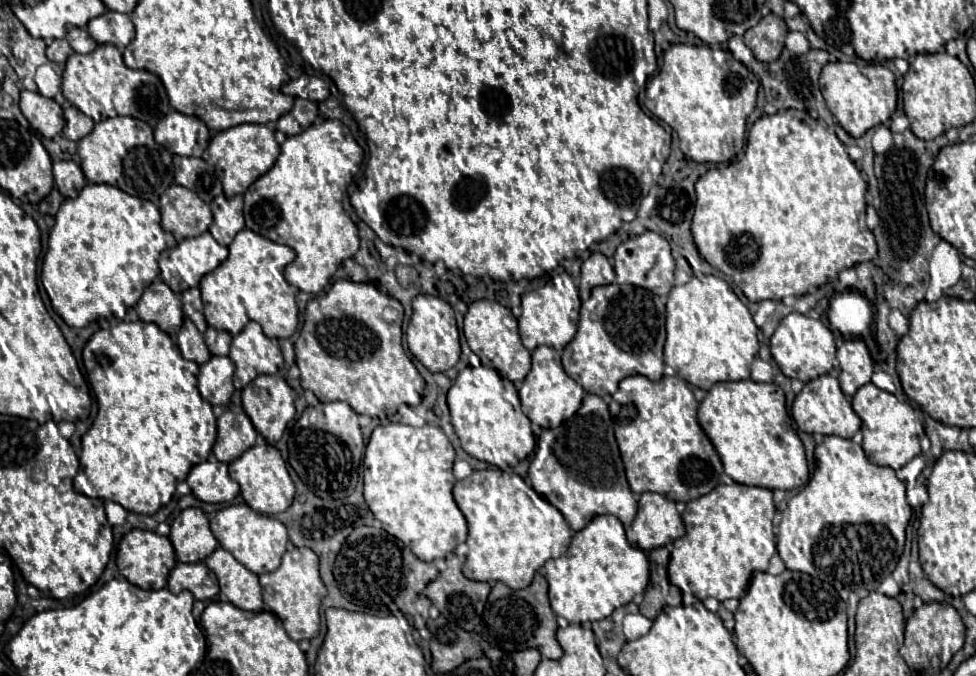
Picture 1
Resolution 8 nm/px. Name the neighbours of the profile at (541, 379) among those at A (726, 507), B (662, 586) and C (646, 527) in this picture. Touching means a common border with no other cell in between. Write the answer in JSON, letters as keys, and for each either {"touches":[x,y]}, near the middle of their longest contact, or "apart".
{"A":"apart","B":"apart","C":"apart"}

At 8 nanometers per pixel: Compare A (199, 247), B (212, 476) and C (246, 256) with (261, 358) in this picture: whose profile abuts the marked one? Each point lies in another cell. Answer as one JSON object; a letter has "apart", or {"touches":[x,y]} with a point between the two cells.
{"A":"apart","B":"apart","C":{"touches":[261,329]}}

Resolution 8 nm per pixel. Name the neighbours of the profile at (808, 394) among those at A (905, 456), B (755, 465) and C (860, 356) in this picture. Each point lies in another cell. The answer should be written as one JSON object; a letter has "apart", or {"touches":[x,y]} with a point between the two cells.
{"A":{"touches":[856,413]},"B":{"touches":[792,420]},"C":{"touches":[841,388]}}

